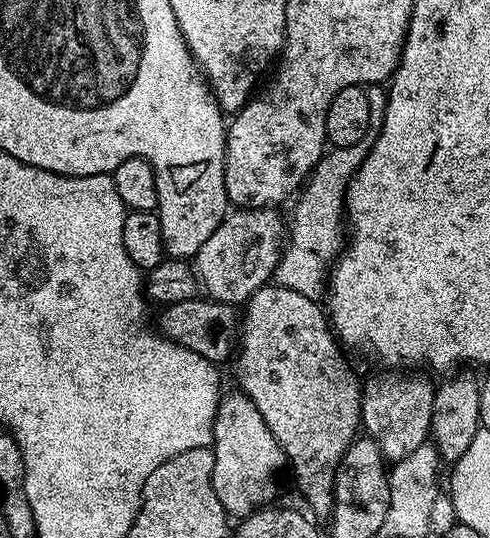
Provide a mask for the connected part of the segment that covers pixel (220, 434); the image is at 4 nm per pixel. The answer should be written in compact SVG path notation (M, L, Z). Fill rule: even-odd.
M242 393L234 394L224 394L220 398L215 414L215 464L211 484L217 493L217 501L221 501L228 516L235 518L236 515L236 520L242 521L253 512L276 502L275 494L279 487L267 482L285 467L285 456L251 398Z

